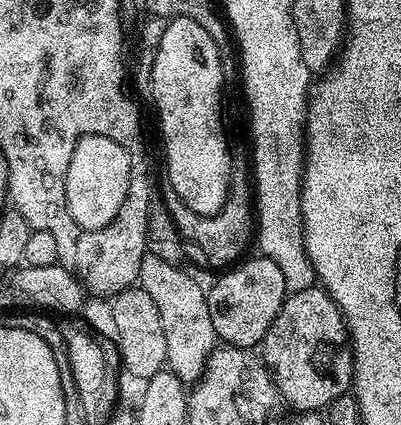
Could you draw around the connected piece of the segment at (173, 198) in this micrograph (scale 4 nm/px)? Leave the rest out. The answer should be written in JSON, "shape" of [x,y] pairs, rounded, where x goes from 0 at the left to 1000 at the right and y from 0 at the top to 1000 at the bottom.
{"shape":[[[581,372],[579,414],[569,428],[569,468],[554,482],[554,492],[531,506],[484,501],[484,492],[474,492],[464,473],[454,473],[444,454],[434,454],[434,435],[416,426],[401,428],[394,442],[459,572],[481,572],[509,598],[509,609],[524,626],[566,633],[611,598],[606,591],[616,586],[618,572],[623,581],[633,562],[633,431],[623,419],[623,384],[616,372]]]}

